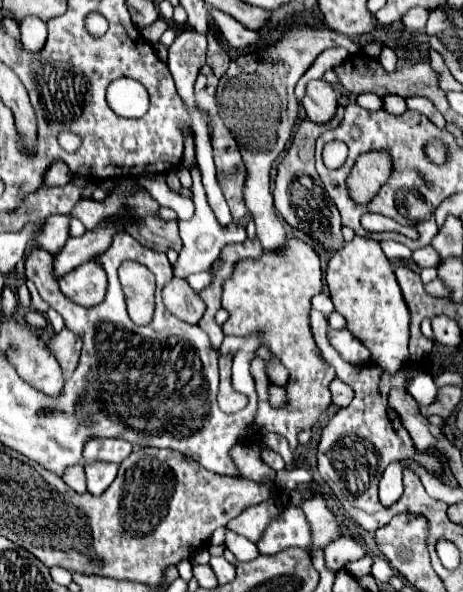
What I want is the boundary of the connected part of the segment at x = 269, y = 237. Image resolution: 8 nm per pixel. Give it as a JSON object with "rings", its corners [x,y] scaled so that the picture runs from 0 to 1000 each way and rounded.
{"rings":[[[631,41],[635,51],[605,61],[592,74],[566,78],[544,91],[523,91],[497,105],[497,115],[475,132],[467,152],[467,176],[471,193],[484,203],[488,216],[514,240],[527,280],[531,280],[531,304],[527,304],[527,345],[540,355],[557,402],[575,426],[605,419],[618,405],[618,389],[600,372],[587,328],[583,328],[583,287],[592,270],[613,257],[631,236],[631,223],[644,209],[644,169],[635,162],[635,145],[652,132],[652,125],[674,111],[691,88],[717,78],[739,78],[756,91],[769,91],[778,79],[762,73],[760,64],[721,54],[713,47],[665,47],[657,41]]]}

